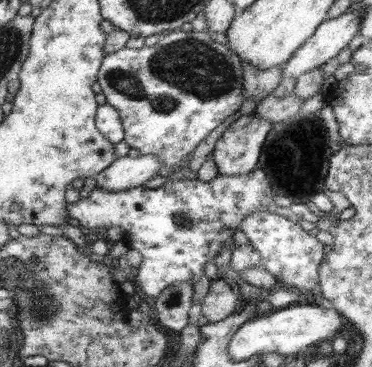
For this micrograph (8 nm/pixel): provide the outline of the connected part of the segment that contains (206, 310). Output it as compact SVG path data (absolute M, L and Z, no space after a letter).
M214 261L207 265L207 277L211 283L201 303L201 313L209 323L227 319L244 304L244 300L238 298L231 288L231 282L224 279L217 269Z

